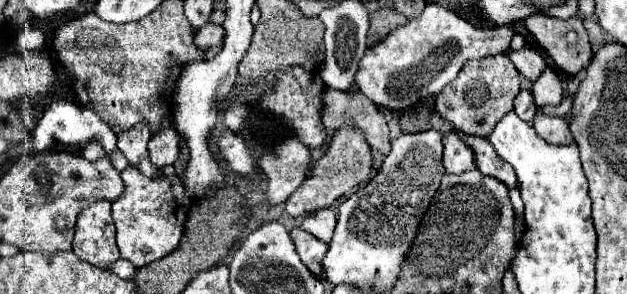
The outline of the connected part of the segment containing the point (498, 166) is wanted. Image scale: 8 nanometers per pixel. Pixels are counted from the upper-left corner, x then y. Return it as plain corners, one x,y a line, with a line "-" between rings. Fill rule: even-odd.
462,135
462,137
474,149
478,171
482,171
484,175
490,175
494,179
500,179
508,189
518,187
518,179
516,179
514,169
504,159
498,157
498,153
494,151
494,147
488,139
484,139
484,137
480,139
474,135

